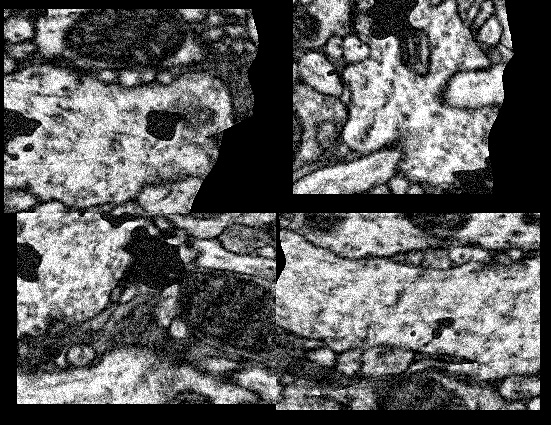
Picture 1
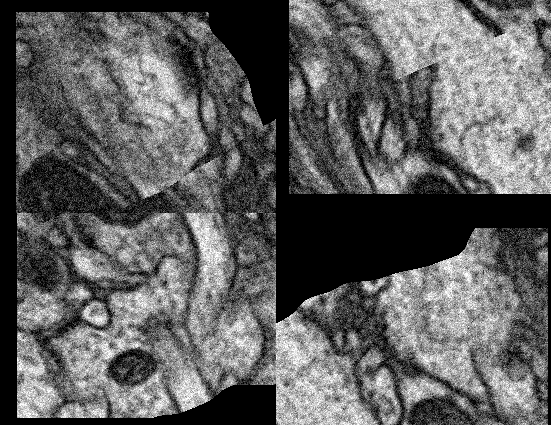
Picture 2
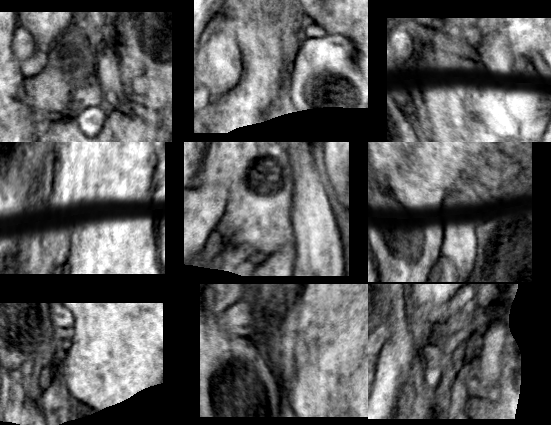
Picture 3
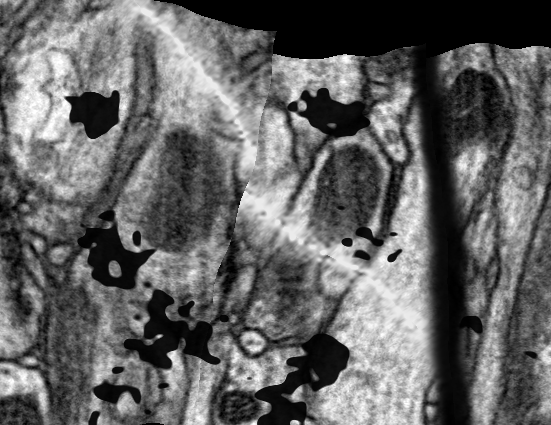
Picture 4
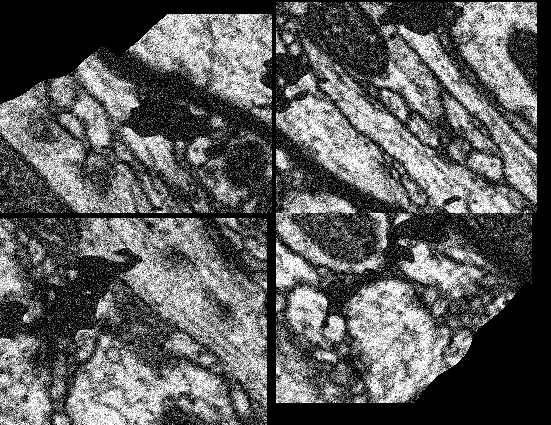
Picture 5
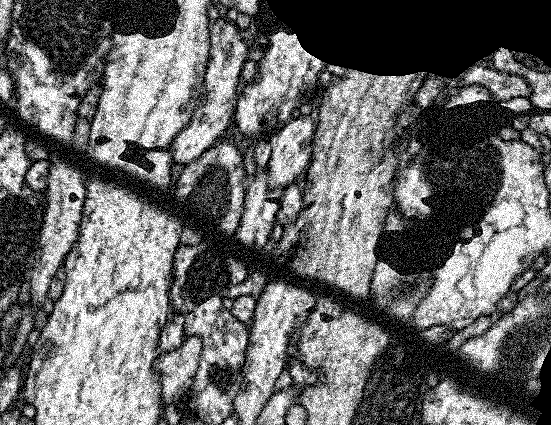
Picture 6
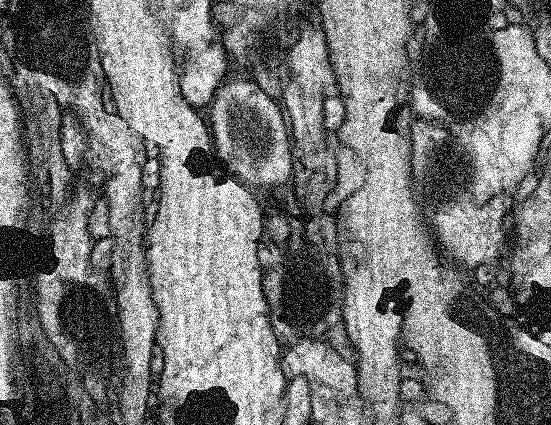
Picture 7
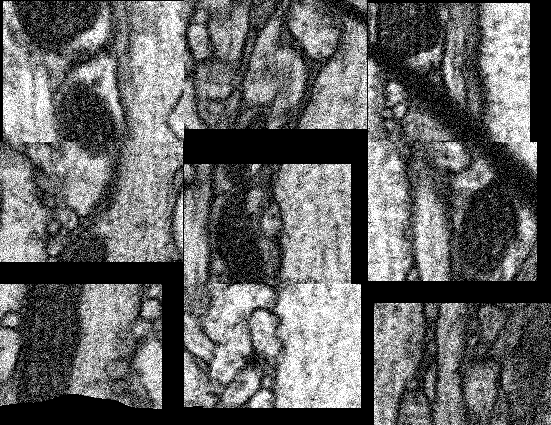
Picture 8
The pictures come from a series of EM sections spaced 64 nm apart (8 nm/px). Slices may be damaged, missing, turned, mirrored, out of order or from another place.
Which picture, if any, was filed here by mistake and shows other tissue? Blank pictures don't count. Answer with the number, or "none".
none

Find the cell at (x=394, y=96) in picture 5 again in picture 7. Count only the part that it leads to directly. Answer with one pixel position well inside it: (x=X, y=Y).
(x=102, y=256)

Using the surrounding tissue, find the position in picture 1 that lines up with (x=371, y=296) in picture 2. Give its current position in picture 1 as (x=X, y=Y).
(x=281, y=380)

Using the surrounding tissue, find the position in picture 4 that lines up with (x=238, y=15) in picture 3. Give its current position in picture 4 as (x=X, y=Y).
(x=112, y=351)

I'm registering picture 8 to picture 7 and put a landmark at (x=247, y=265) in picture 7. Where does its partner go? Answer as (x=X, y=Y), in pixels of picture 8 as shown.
(x=293, y=230)

